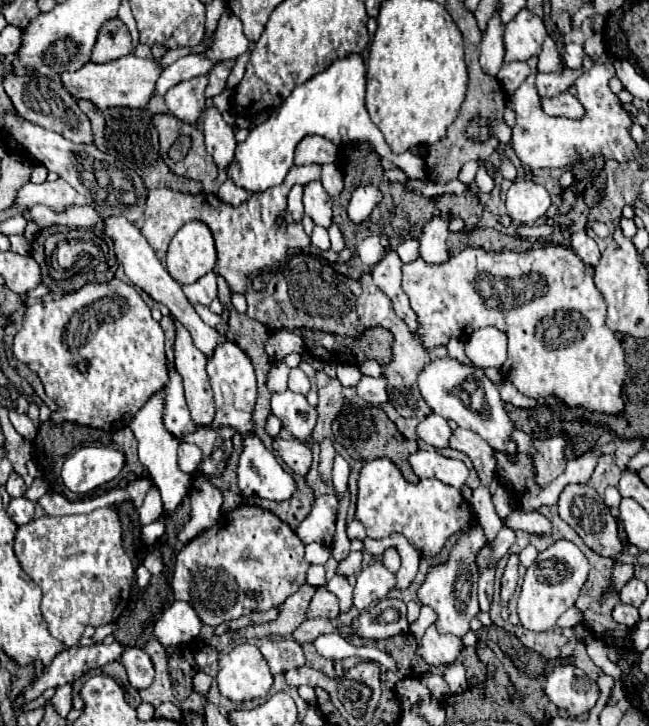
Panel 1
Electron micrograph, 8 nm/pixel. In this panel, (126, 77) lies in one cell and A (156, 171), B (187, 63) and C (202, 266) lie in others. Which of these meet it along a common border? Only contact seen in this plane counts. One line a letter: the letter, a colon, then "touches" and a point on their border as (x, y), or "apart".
A: touches (109, 106)
B: touches (157, 80)
C: apart

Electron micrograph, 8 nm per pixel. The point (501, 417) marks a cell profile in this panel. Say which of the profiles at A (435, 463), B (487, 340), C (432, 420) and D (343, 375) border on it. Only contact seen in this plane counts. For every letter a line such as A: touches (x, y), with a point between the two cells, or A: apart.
A: apart
B: touches (476, 365)
C: touches (440, 415)
D: apart

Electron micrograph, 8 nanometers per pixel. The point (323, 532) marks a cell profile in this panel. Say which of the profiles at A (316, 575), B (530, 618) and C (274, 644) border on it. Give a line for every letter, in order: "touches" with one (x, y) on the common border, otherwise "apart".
A: apart
B: apart
C: apart

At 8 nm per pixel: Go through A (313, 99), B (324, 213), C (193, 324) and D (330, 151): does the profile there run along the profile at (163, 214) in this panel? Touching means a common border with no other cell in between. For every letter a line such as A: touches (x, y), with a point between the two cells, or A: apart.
A: touches (275, 186)
B: touches (311, 181)
C: touches (148, 242)
D: touches (307, 164)

